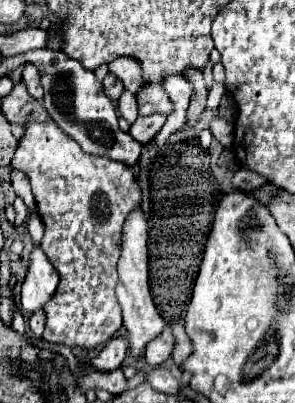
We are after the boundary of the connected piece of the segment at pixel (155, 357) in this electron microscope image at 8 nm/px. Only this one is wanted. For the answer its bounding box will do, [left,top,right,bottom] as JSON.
[145,326,175,366]

